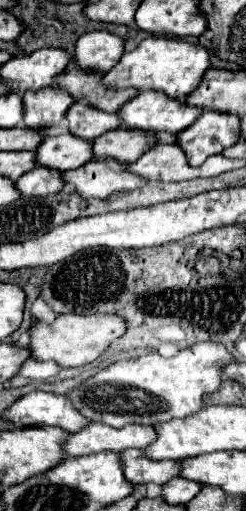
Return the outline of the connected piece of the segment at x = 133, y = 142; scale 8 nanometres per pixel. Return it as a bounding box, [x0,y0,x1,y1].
[94,129,156,163]

